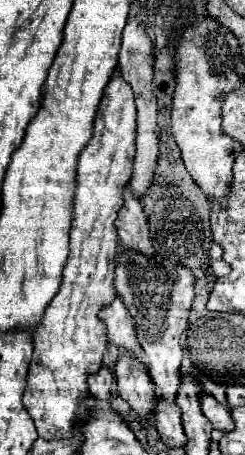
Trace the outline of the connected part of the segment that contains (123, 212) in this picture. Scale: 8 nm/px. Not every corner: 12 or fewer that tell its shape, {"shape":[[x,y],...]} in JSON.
{"shape":[[126,186],[114,222],[122,248],[152,256],[140,200]]}

